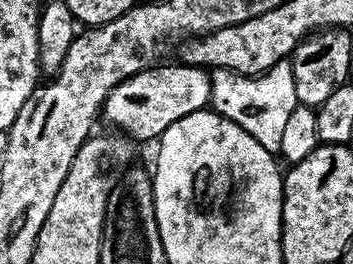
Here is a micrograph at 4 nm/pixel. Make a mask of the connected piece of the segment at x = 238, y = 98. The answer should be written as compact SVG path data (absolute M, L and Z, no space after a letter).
M291 59L278 62L260 76L240 76L225 68L217 68L211 73L211 77L211 111L242 126L242 130L246 130L246 134L250 134L254 142L262 142L268 152L279 153L286 121L298 106Z

